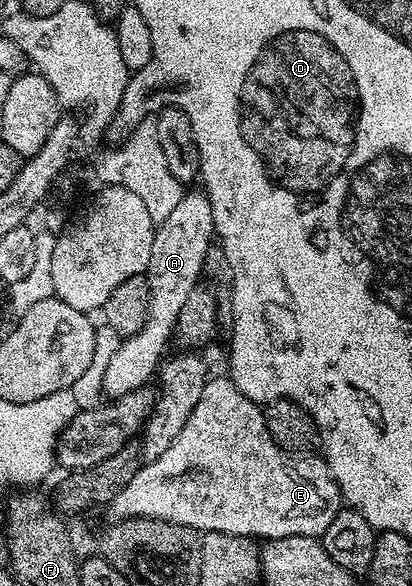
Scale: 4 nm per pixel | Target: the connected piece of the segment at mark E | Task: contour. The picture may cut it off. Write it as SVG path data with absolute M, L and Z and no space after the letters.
M222 377L222 379L206 378L203 394L199 396L199 405L195 405L195 409L191 409L191 417L187 417L187 425L183 425L179 437L175 437L175 441L171 441L171 445L167 445L167 453L155 457L155 461L150 463L142 462L141 468L135 473L135 477L131 477L131 481L127 481L127 485L123 485L123 489L119 489L119 493L115 493L113 500L107 504L107 512L109 511L110 515L108 518L113 521L119 519L158 519L159 521L174 523L180 527L190 527L192 531L198 533L218 531L228 535L252 537L257 541L282 539L283 537L295 537L296 535L311 537L312 539L318 538L325 532L327 525L331 525L333 518L342 509L341 490L333 479L331 469L325 464L324 458L317 453L290 453L284 451L273 440L267 429L264 410L258 404L252 403L247 397L243 397L243 393L239 393L239 389L228 377Z

